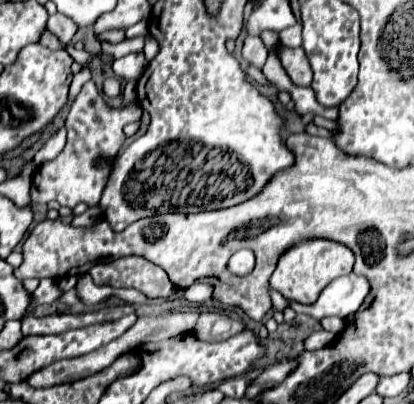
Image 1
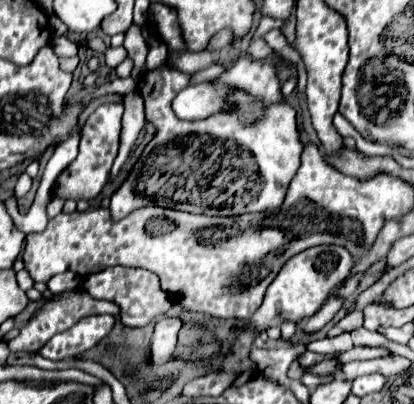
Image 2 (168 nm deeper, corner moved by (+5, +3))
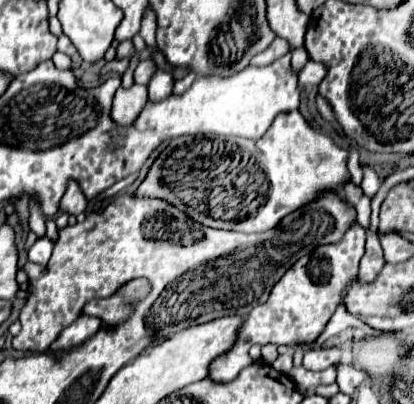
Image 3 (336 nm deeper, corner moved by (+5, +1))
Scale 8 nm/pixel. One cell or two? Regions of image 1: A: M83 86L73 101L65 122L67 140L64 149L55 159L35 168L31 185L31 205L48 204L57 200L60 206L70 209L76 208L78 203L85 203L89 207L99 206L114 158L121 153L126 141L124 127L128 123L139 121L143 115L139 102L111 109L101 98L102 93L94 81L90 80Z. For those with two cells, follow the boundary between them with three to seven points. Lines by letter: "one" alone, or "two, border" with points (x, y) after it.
A: one

